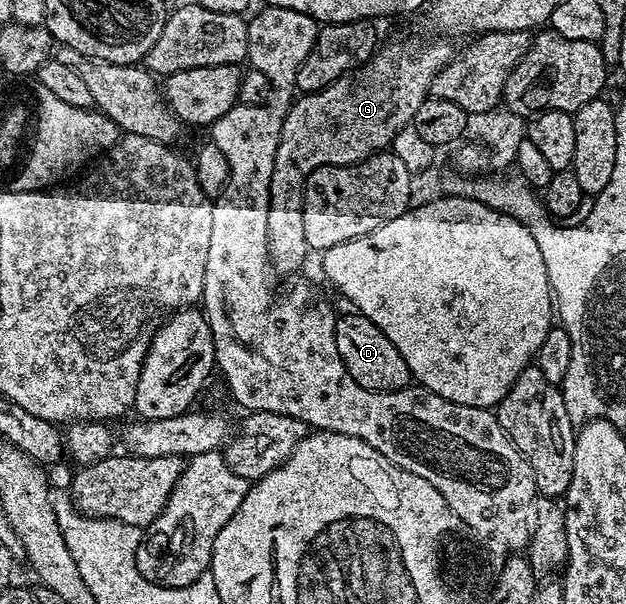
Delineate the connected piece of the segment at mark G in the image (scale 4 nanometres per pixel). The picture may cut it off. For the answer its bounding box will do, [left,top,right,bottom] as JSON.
[266,37,454,276]

